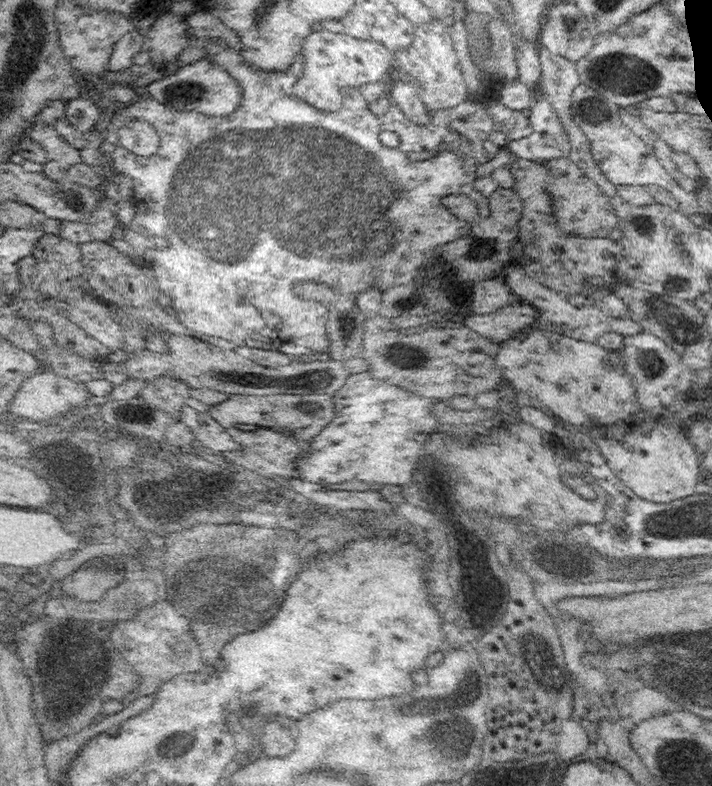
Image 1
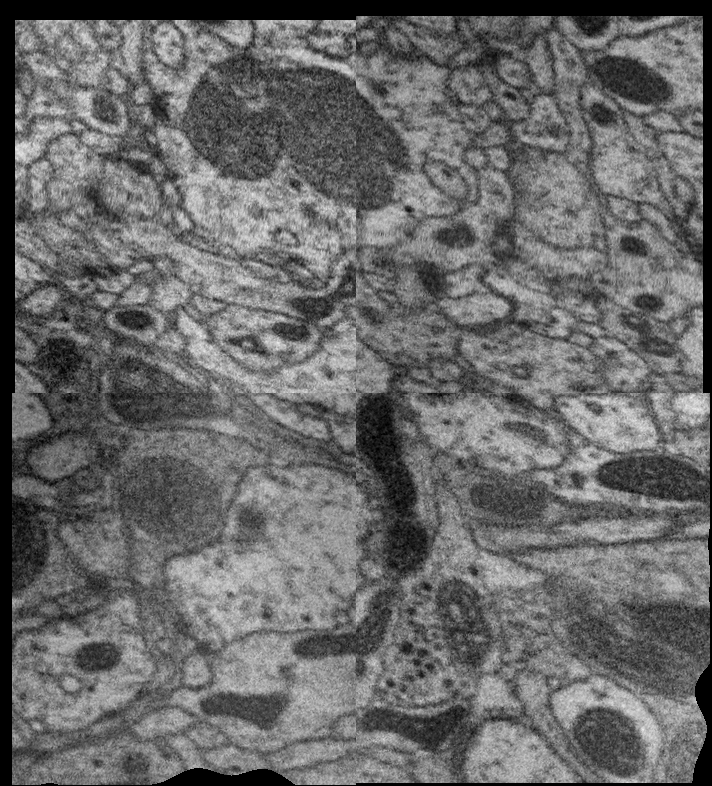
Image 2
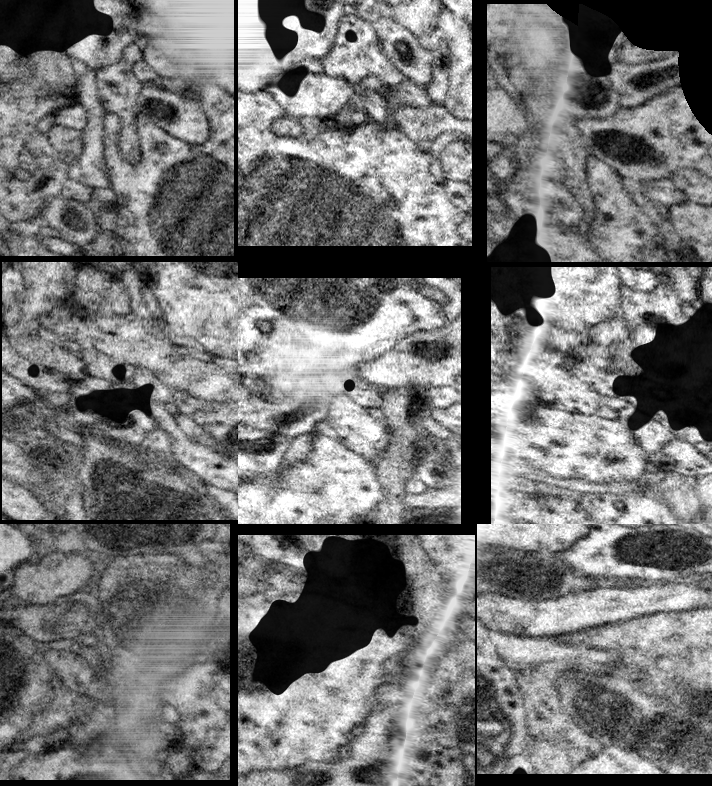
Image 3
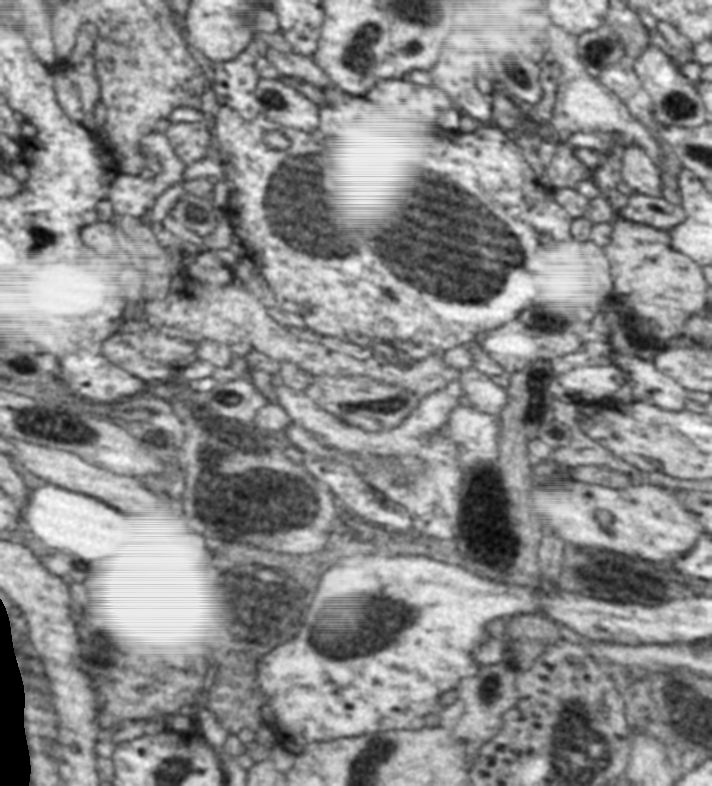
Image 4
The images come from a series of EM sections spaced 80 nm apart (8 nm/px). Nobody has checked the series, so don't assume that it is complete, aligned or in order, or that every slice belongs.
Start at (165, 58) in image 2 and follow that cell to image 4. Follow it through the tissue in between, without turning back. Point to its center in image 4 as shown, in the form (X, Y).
(235, 83)

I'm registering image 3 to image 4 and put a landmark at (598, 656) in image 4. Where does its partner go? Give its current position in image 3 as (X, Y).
(499, 646)

